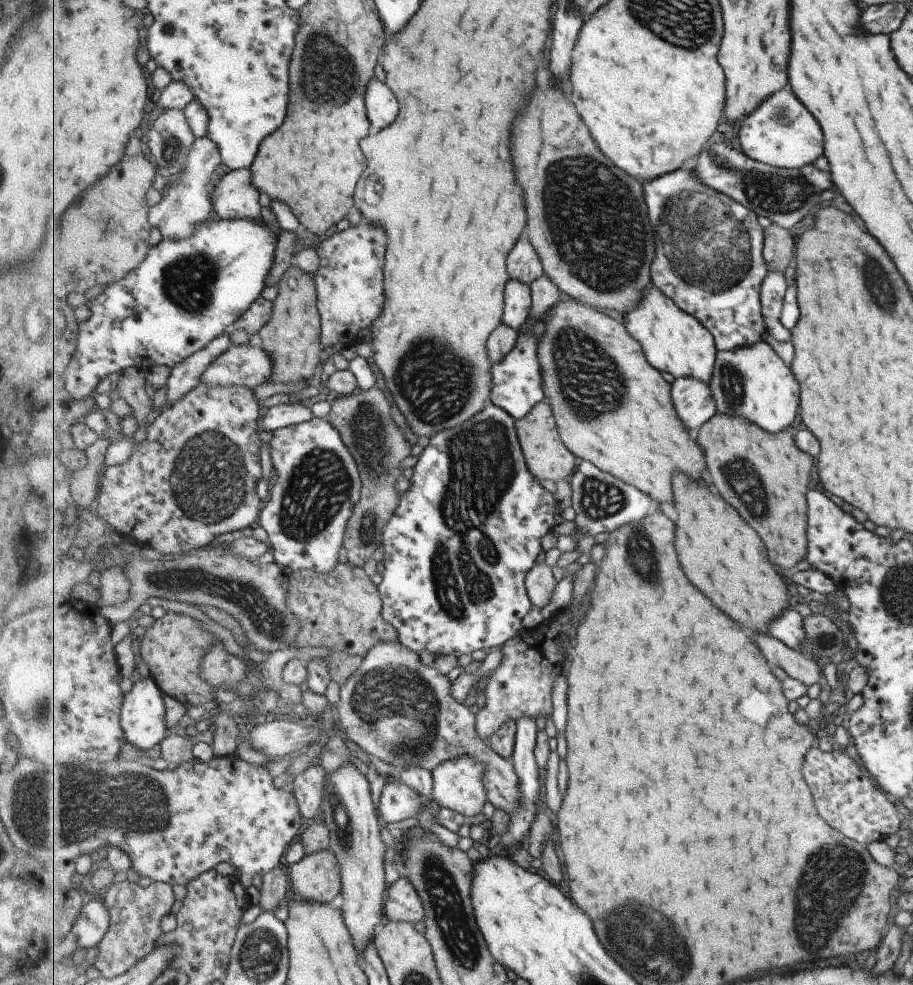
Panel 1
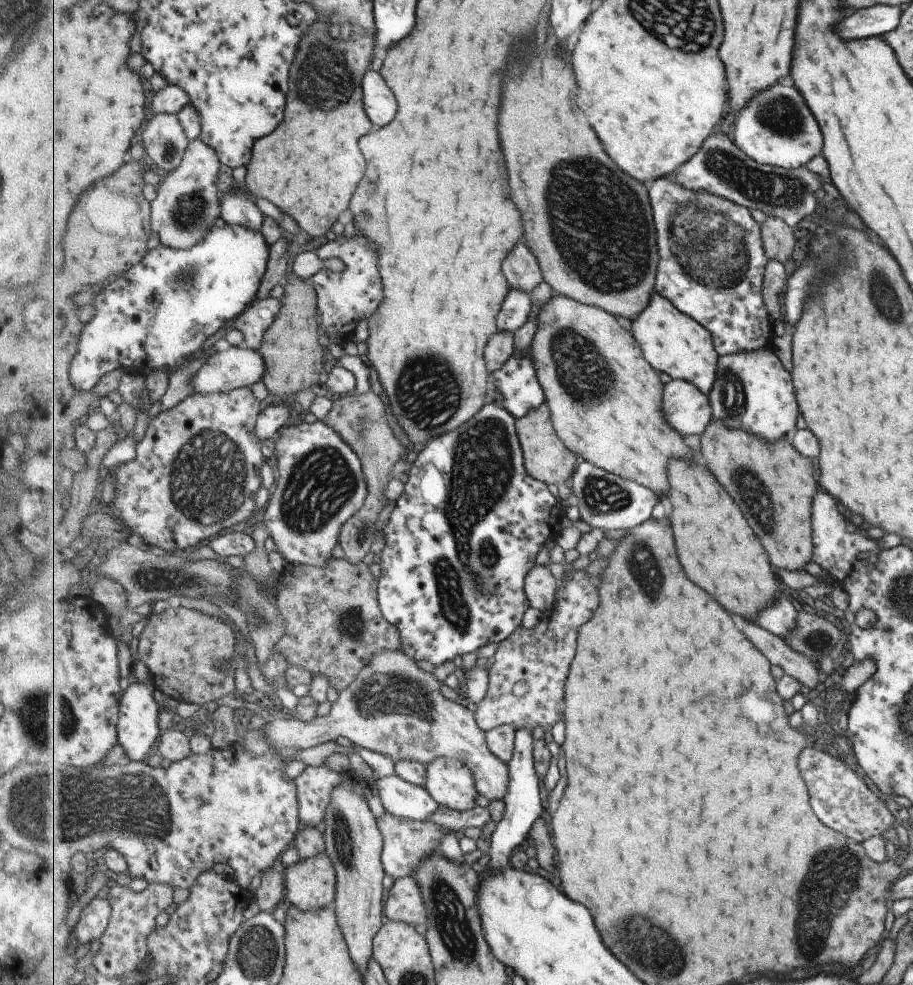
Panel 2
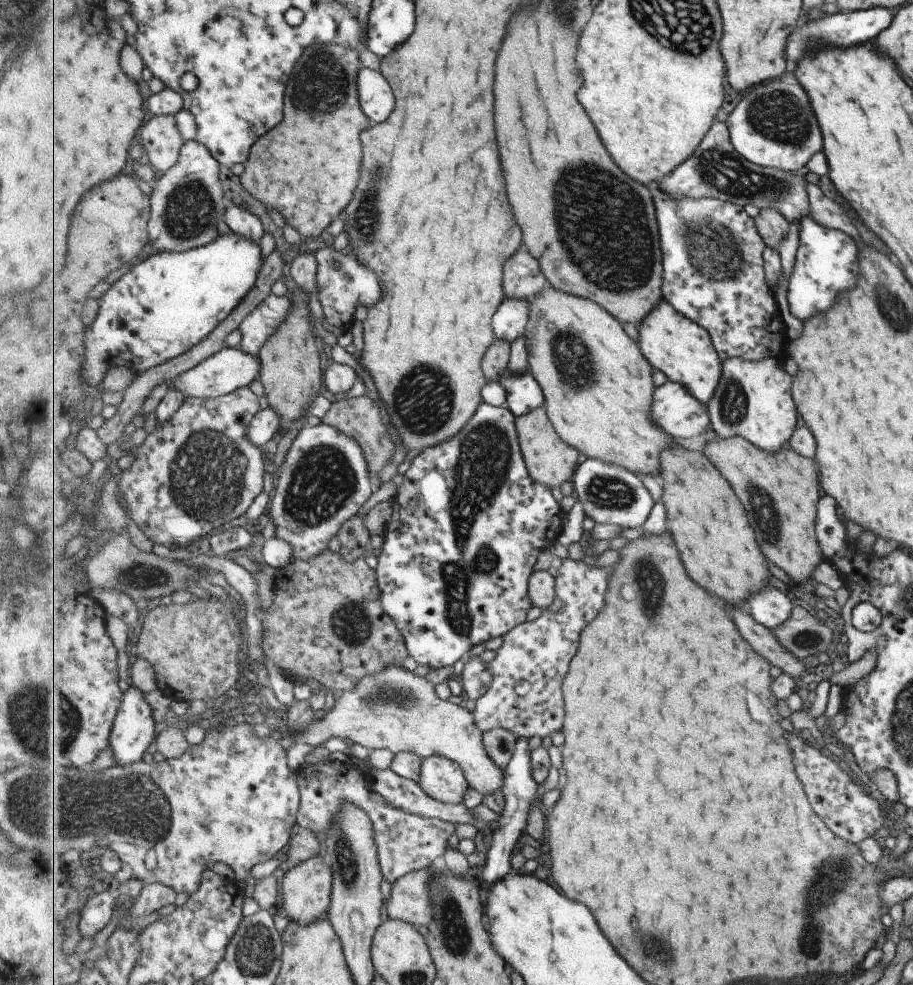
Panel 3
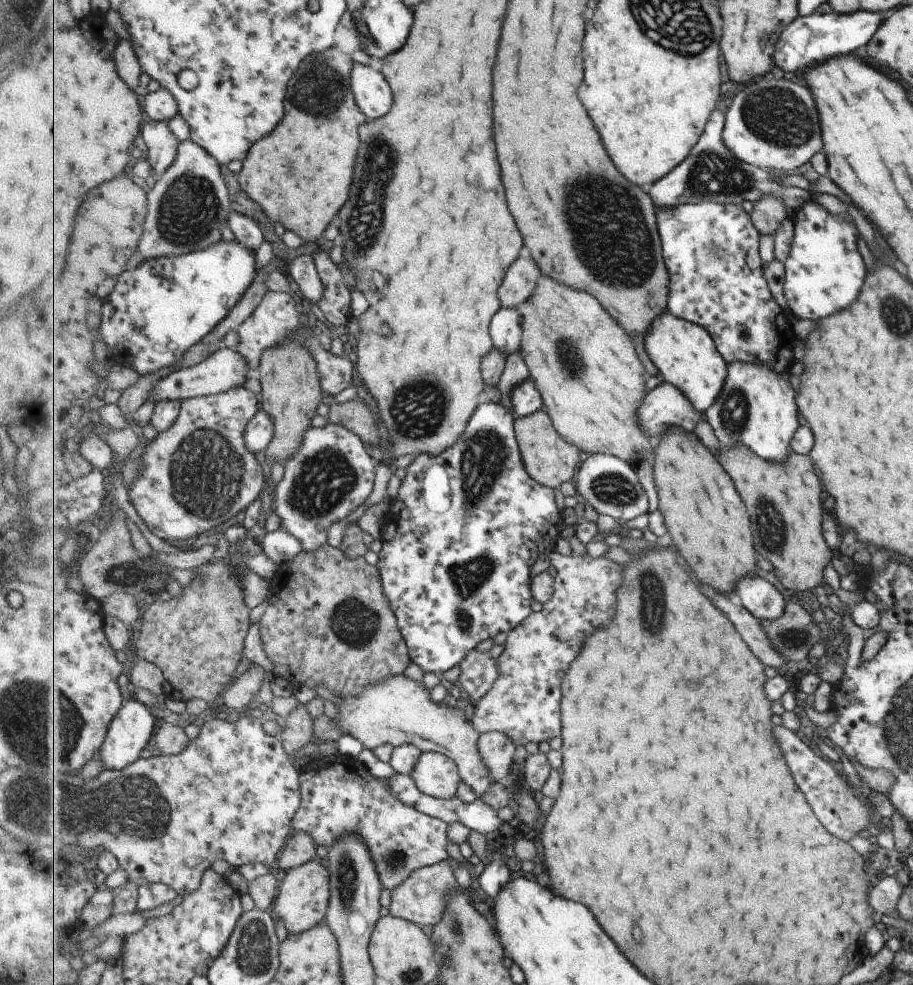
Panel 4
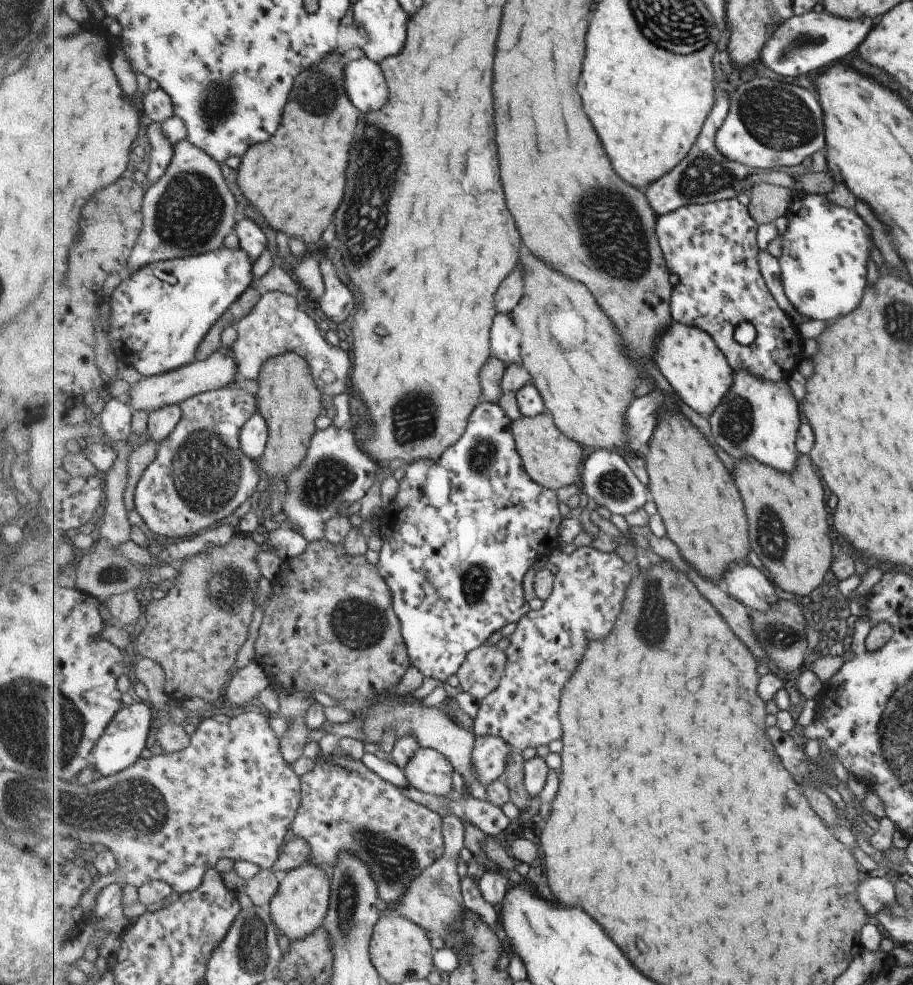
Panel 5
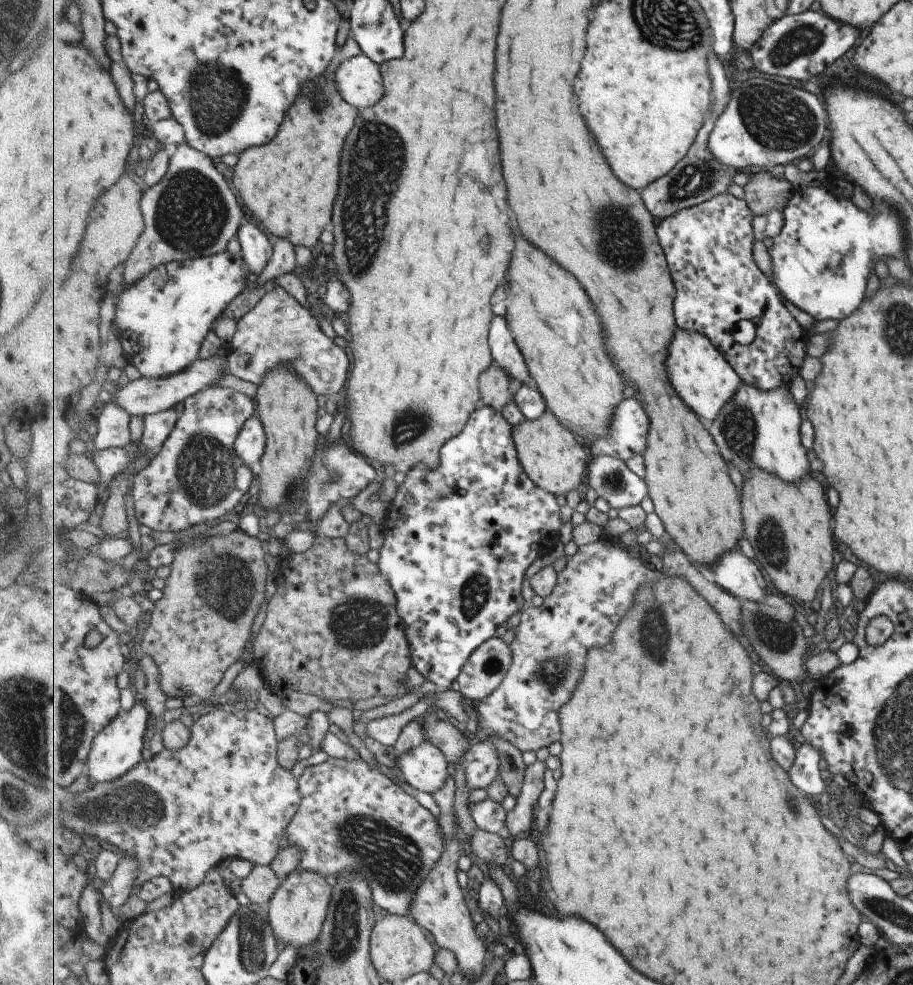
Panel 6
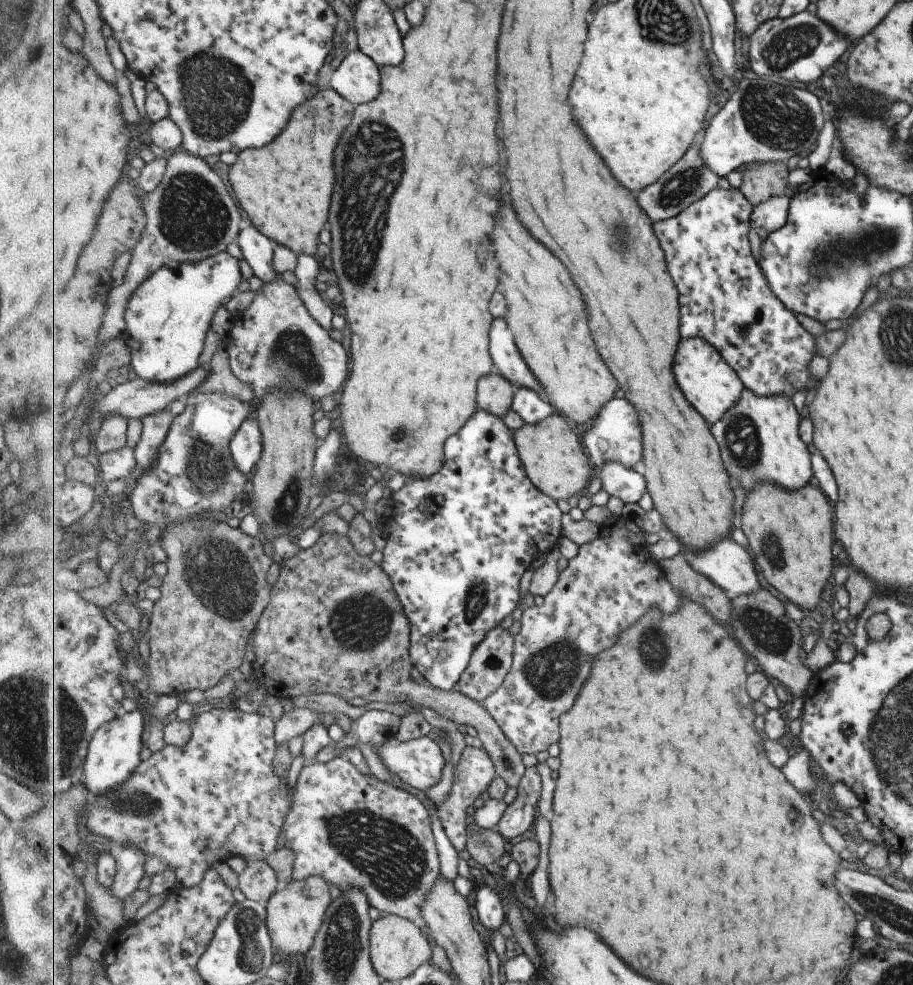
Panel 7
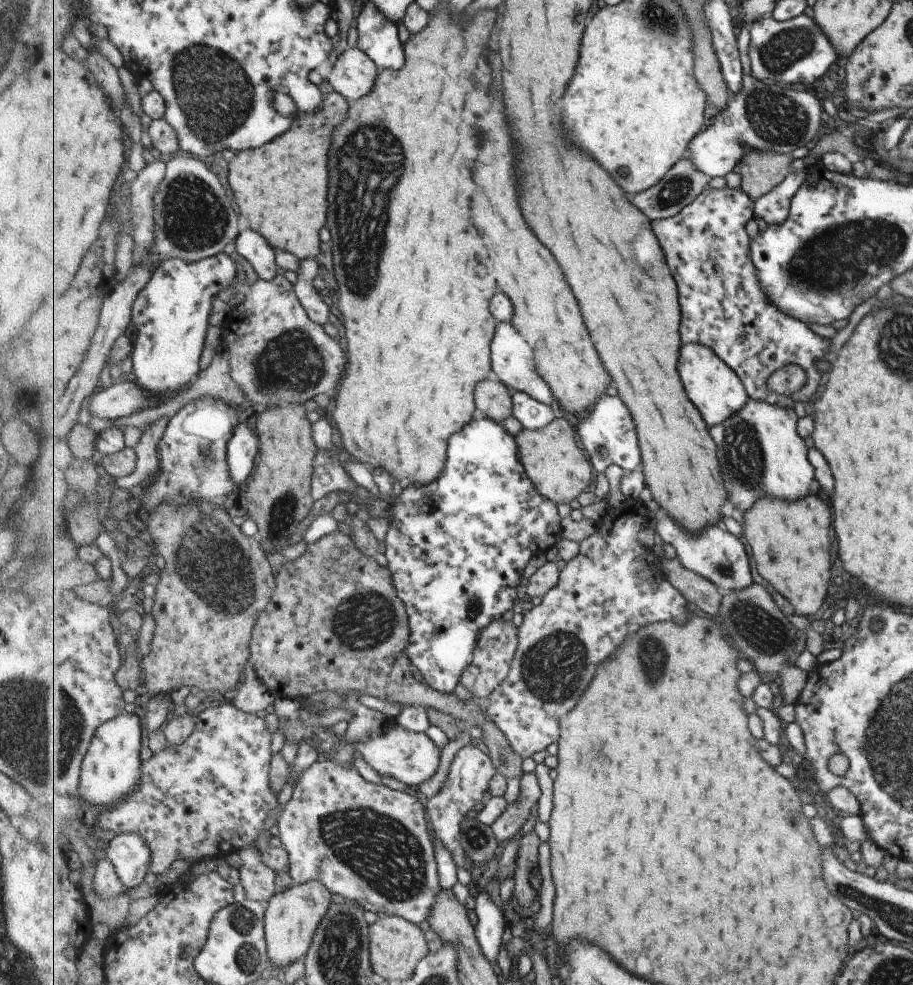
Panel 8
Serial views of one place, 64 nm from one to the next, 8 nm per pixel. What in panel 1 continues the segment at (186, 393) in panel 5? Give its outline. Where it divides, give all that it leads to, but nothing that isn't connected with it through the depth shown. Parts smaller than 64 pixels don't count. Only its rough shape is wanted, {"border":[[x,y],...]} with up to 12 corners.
{"border":[[259,342],[232,347],[203,374],[204,384],[254,390],[275,364]]}

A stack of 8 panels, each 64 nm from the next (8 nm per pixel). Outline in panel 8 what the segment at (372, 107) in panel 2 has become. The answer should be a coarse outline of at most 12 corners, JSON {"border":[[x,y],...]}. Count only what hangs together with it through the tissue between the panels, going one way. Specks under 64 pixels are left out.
{"border":[[356,46],[338,56],[326,84],[354,103],[380,69]]}

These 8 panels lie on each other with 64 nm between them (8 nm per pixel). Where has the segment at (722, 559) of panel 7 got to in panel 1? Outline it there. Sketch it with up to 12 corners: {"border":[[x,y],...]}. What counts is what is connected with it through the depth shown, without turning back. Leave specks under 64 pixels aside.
{"border":[[785,610],[771,624],[771,634],[789,648],[807,642],[804,617]]}

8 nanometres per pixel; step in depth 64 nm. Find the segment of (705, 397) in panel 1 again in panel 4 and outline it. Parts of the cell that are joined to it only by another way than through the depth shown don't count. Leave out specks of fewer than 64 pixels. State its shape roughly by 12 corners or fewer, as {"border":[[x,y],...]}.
{"border":[[664,381],[639,408],[654,438],[681,428],[691,434],[706,414]]}

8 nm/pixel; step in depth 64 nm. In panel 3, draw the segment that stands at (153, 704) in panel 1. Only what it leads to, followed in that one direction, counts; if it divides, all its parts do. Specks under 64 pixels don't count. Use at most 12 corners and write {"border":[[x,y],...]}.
{"border":[[130,685],[111,732],[117,765],[141,761],[160,731]]}

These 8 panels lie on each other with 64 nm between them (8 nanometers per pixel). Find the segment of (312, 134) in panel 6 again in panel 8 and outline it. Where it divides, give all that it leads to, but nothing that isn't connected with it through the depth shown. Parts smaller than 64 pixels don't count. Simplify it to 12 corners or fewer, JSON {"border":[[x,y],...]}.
{"border":[[350,102],[263,148],[239,151],[228,182],[247,228],[301,260],[327,224],[327,158]]}

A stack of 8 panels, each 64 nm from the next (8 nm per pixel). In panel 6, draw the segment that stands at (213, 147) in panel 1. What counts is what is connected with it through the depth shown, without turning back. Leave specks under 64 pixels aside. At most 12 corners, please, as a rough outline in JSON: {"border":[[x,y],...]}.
{"border":[[186,140],[142,196],[146,229],[123,266],[225,252],[237,200],[216,160]]}

